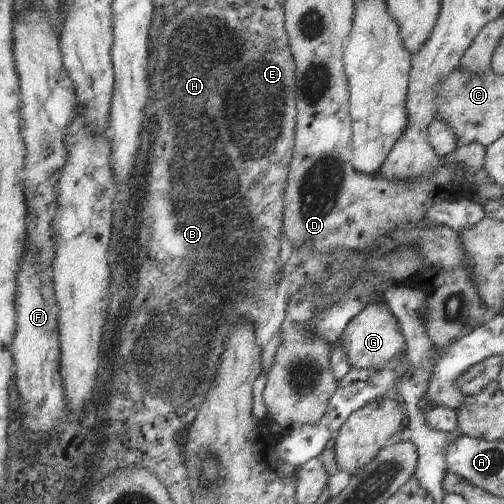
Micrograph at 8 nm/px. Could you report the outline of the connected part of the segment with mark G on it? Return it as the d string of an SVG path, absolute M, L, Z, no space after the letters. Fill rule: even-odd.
M383 301L369 303L360 315L352 319L343 333L342 340L333 344L333 346L337 345L343 345L347 349L353 367L370 369L371 371L379 371L391 361L403 359L404 356L407 356L406 350L408 348L399 319L387 302Z

